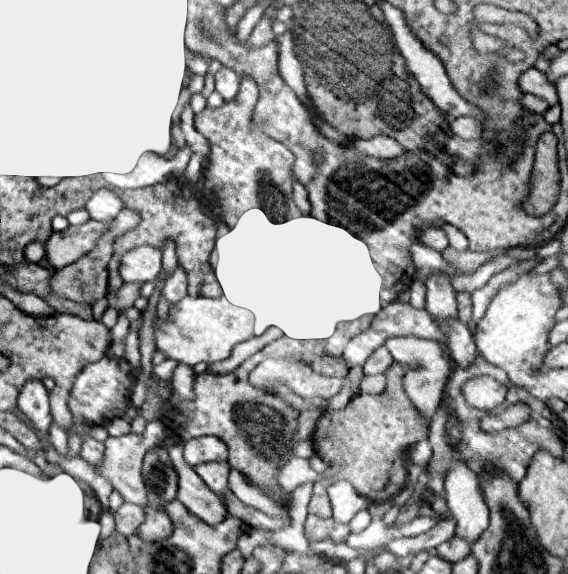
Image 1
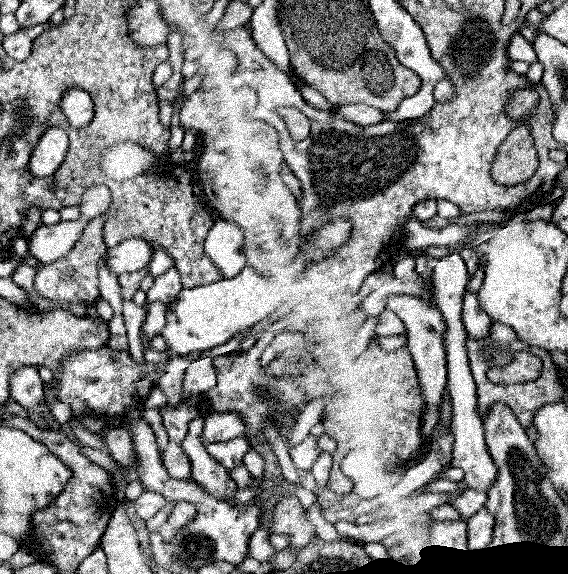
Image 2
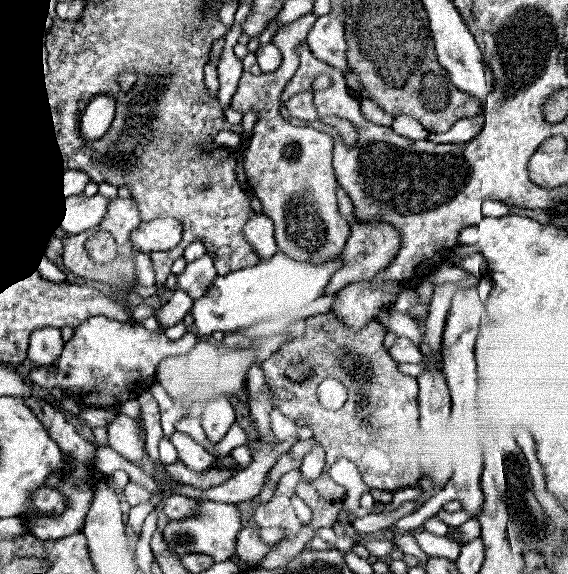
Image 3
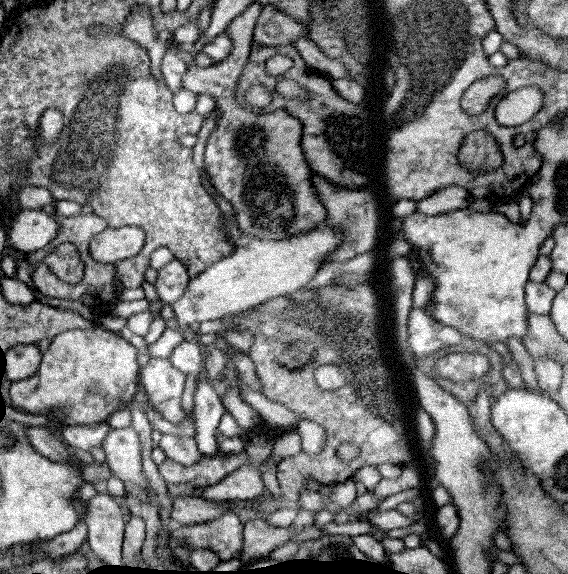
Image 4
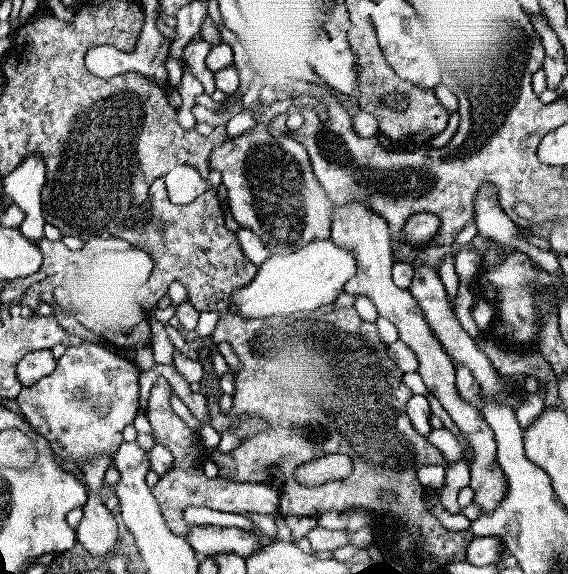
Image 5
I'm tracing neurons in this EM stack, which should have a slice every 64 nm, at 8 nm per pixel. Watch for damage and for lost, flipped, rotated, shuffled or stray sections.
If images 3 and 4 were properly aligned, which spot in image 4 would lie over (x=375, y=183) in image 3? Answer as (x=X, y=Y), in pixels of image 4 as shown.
(x=349, y=159)

